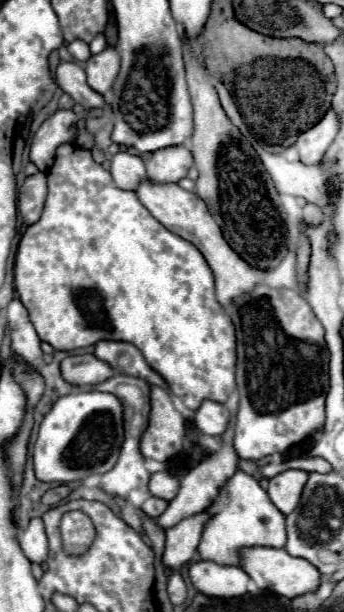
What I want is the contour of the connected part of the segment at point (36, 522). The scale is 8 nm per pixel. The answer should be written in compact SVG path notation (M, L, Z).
M33 518L29 526L19 534L19 546L31 562L41 564L47 558L47 534L41 518Z

